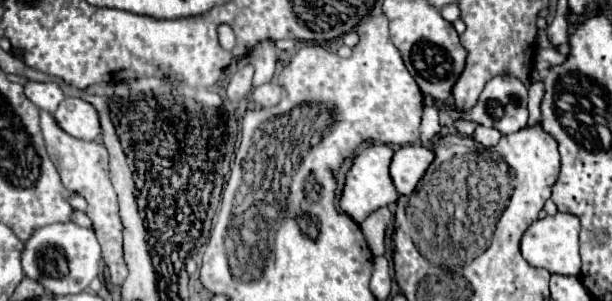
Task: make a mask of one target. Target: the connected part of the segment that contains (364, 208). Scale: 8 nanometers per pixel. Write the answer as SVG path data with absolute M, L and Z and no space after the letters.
M370 145L370 147L366 147L354 159L354 165L350 167L350 171L346 175L346 185L344 185L344 191L342 191L340 207L356 223L364 221L364 217L368 217L378 207L386 207L390 203L396 203L398 191L396 191L394 181L390 177L390 161L392 161L392 155L394 155L394 149L390 145Z

